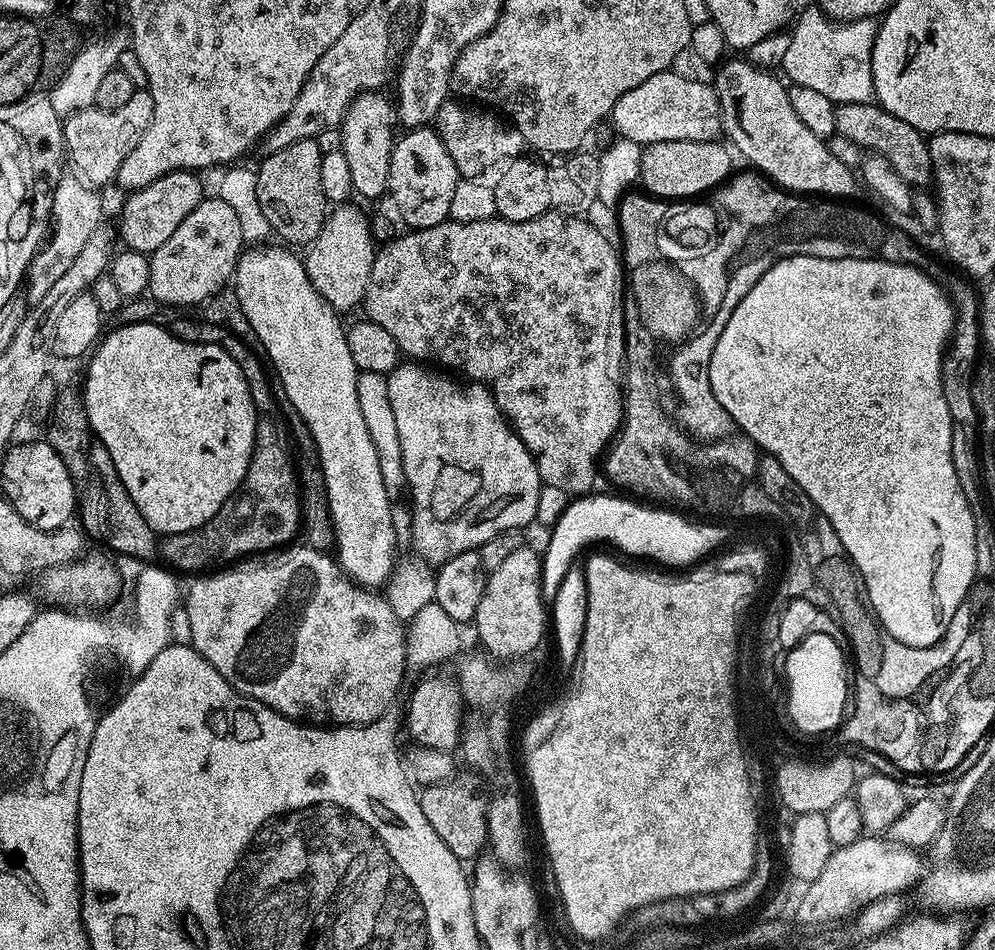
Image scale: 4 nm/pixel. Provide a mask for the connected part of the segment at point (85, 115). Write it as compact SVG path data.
M136 91L118 110L102 110L98 107L85 108L83 112L71 113L64 120L64 151L71 171L93 189L103 189L103 184L112 184L122 162L130 158L130 150L142 142L150 122L154 118L154 98L145 91Z

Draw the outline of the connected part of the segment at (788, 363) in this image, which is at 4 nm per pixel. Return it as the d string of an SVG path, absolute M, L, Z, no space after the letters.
M786 256L781 258L774 266L770 266L770 270L766 270L766 274L757 276L756 285L750 291L743 293L735 301L734 305L734 314L730 314L728 317L726 326L714 346L714 354L710 358L710 366L708 367L710 386L714 390L714 398L718 398L718 402L722 402L726 414L730 414L733 425L745 437L748 437L761 453L765 454L765 452L769 452L780 463L780 472L785 476L789 476L796 487L809 496L809 500L814 505L815 511L819 515L826 517L830 522L830 526L834 526L834 534L838 534L838 538L842 544L848 544L850 556L856 559L856 564L859 568L864 568L866 590L871 590L872 592L874 607L880 608L880 616L884 616L884 626L886 626L886 630L890 630L890 634L895 640L902 642L906 646L918 646L919 648L925 648L934 642L938 642L942 638L944 631L950 626L950 618L954 618L958 606L962 606L962 602L966 598L966 594L976 577L976 522L978 519L977 513L972 513L975 512L973 505L968 503L966 494L958 482L958 474L954 470L954 458L952 457L952 419L950 418L950 406L946 406L946 394L944 393L944 383L942 382L944 357L952 338L952 328L956 324L956 310L948 292L937 281L933 280L928 273L918 270L909 264L899 264L898 262L876 259L863 260L862 258Z

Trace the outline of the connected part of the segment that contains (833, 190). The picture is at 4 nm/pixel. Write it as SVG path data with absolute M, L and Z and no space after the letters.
M747 58L741 60L725 59L715 69L716 100L720 103L720 126L723 135L734 145L735 151L745 156L753 164L757 173L763 174L767 179L775 182L781 189L792 194L812 194L808 192L821 192L824 198L848 198L848 195L858 188L858 180L853 169L842 166L834 154L830 154L827 143L819 140L805 124L794 114L794 106L790 106L788 88L779 75L773 74L769 69L759 68Z

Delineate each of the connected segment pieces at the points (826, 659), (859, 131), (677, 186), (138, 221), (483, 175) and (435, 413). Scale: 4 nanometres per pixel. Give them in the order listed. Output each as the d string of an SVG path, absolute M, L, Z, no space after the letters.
M822 634L808 635L793 647L794 654L790 658L790 664L788 664L788 679L790 680L790 688L792 688L792 714L794 718L800 722L799 733L803 735L807 734L822 734L824 732L832 732L839 729L839 725L836 722L838 716L840 716L840 706L845 703L849 703L850 692L848 696L848 682L846 680L846 668L844 666L844 656L846 660L846 654L844 654L837 643L839 642L835 637Z
M875 102L837 104L836 135L850 138L850 142L857 144L861 150L871 150L875 155L886 158L886 162L890 162L890 166L894 166L894 170L898 170L901 178L913 189L924 190L933 183L926 136L902 122L902 118L894 118L894 114Z
M714 139L706 142L654 142L647 145L640 154L639 183L644 184L643 191L669 202L680 202L685 198L703 197L719 188L734 172L733 153L727 143L720 143L719 139Z
M192 170L183 172L171 172L158 182L152 182L150 186L142 186L137 192L128 192L125 195L124 205L120 208L120 232L118 228L118 240L125 249L130 252L143 252L151 254L167 242L170 234L182 226L182 221L190 215L190 210L198 206L206 199L204 184L199 180L197 173Z
M456 100L444 103L434 121L434 126L454 160L461 179L476 180L480 185L495 189L516 159L525 149L524 139L518 129L510 127L505 121L498 122L493 113L482 110L478 113Z
M404 362L400 367L395 368L393 372L388 373L388 389L390 390L390 406L394 409L394 423L398 426L398 442L402 442L402 466L404 467L404 483L407 491L412 491L412 500L410 507L412 510L413 551L429 566L439 566L445 564L454 554L462 554L479 549L481 544L485 544L490 538L494 538L503 532L514 532L524 530L524 527L536 516L536 511L540 508L540 488L542 481L534 458L530 450L518 438L518 434L512 425L505 420L504 415L500 413L500 408L492 396L491 387L485 386L479 382L461 382L451 375L445 374L440 370L433 370L420 362Z

